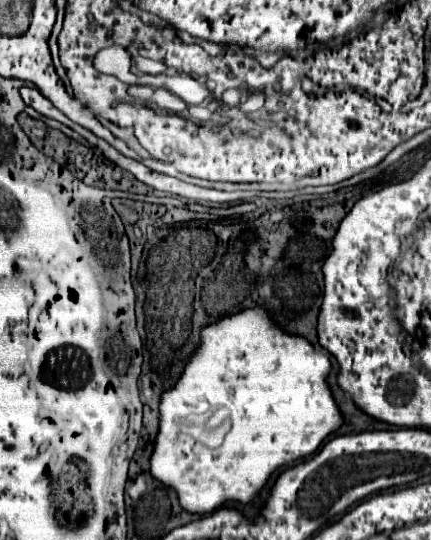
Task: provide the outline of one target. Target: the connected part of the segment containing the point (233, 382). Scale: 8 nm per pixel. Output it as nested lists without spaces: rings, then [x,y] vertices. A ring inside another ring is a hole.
[[[242,309],[240,313],[228,315],[218,319],[216,323],[202,327],[200,329],[200,343],[198,347],[190,353],[190,357],[184,361],[184,369],[180,379],[170,385],[168,389],[162,391],[160,397],[160,427],[158,427],[158,435],[156,435],[156,443],[154,443],[154,451],[150,455],[150,475],[160,481],[162,485],[170,487],[176,491],[178,495],[178,503],[184,511],[192,513],[192,515],[210,515],[216,509],[224,507],[226,503],[242,503],[242,505],[250,505],[254,503],[254,499],[258,497],[258,493],[266,487],[268,479],[272,477],[274,471],[278,471],[284,465],[292,465],[298,459],[304,459],[308,455],[312,455],[320,443],[328,437],[328,433],[334,433],[336,429],[340,429],[343,423],[341,412],[334,400],[332,391],[328,387],[328,375],[332,371],[332,365],[328,363],[328,355],[322,350],[314,349],[314,346],[304,337],[292,335],[292,333],[284,333],[280,329],[280,325],[274,321],[272,313],[268,313],[268,309]]]

